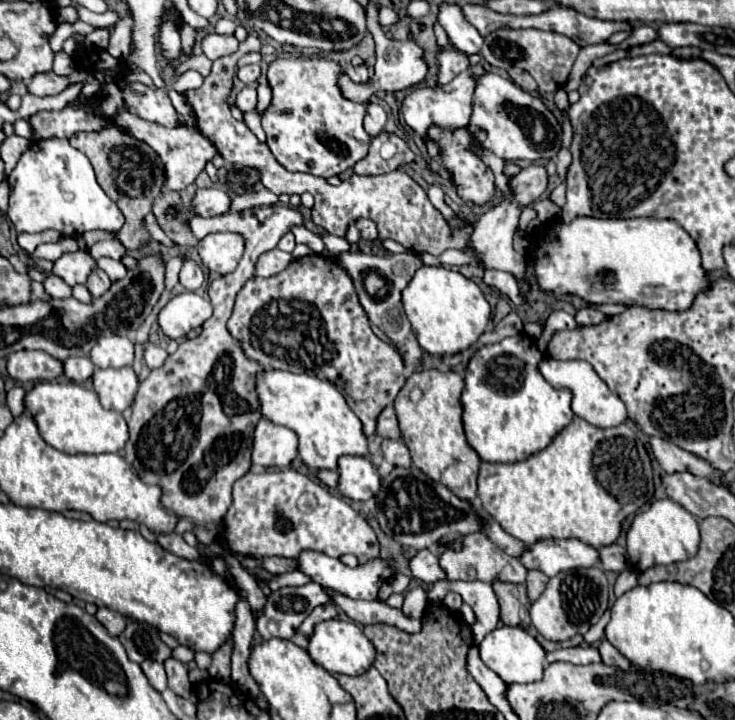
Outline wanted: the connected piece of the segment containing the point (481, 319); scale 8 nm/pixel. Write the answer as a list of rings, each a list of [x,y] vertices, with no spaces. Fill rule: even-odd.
[[[421,266],[403,288],[401,302],[419,346],[433,356],[467,350],[485,332],[491,318],[491,306],[481,288],[445,266]]]

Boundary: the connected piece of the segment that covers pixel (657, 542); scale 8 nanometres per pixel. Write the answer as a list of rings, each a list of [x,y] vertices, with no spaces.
[[[671,498],[655,500],[645,512],[635,514],[629,530],[627,530],[627,556],[631,566],[637,572],[643,572],[655,564],[671,564],[681,562],[695,556],[699,548],[699,526],[691,512],[687,512],[681,504]]]

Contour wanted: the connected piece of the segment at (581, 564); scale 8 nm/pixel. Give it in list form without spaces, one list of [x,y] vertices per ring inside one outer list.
[[[575,538],[567,540],[537,540],[529,544],[519,556],[519,562],[529,570],[541,570],[547,576],[555,576],[563,570],[589,568],[599,564],[599,552]]]

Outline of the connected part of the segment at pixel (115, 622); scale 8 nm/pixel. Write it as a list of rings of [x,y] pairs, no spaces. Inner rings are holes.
[[[99,608],[95,618],[107,628],[107,632],[111,636],[119,636],[125,630],[125,626],[127,626],[127,618],[123,614],[119,614],[119,612],[109,610],[109,608]]]

